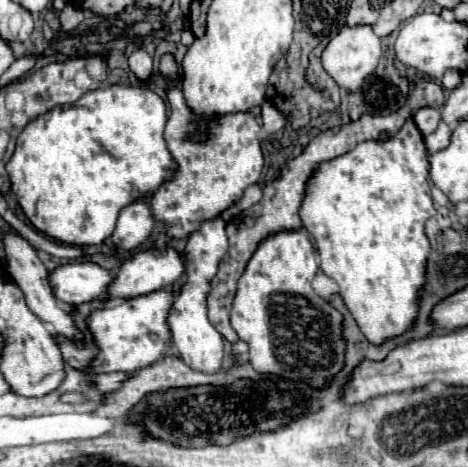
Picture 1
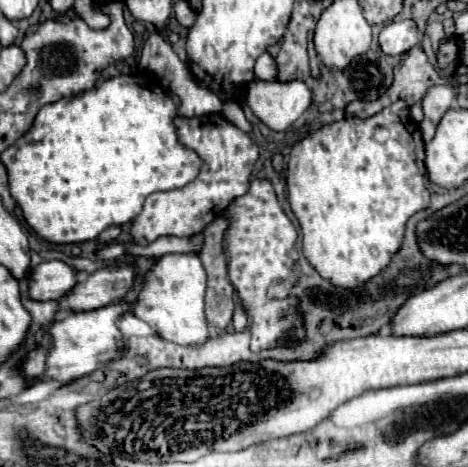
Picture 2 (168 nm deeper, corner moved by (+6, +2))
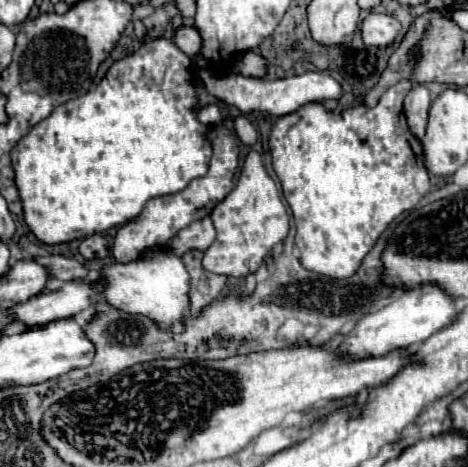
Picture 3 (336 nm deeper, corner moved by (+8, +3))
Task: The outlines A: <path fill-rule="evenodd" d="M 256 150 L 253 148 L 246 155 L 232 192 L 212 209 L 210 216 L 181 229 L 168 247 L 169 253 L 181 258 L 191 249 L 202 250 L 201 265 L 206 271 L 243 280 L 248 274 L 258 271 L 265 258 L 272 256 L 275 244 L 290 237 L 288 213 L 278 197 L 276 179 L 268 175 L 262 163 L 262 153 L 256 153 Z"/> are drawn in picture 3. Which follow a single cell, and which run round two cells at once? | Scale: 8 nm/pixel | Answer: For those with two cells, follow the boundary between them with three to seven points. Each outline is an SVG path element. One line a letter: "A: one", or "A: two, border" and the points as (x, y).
A: two, border (209, 216), (216, 234), (213, 241), (203, 252)

